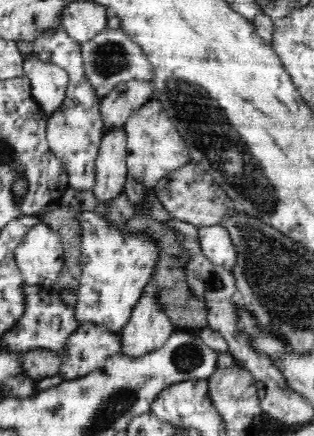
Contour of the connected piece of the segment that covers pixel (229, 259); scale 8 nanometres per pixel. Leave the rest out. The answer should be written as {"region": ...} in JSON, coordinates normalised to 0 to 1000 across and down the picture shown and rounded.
{"region":[[[710,518],[634,521],[634,553],[662,596],[739,619],[755,599],[748,564]]]}

